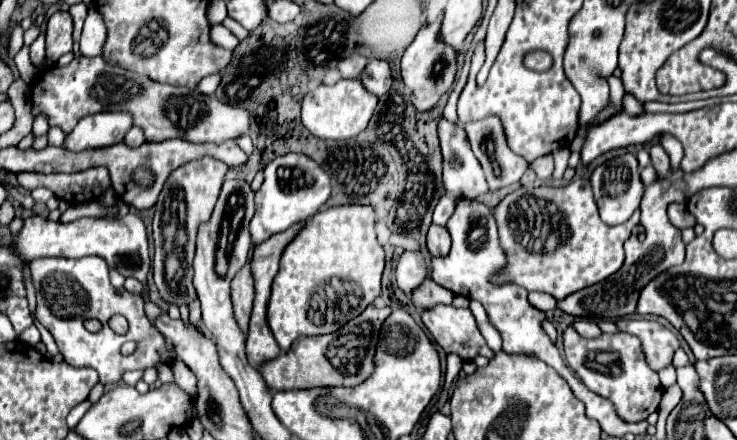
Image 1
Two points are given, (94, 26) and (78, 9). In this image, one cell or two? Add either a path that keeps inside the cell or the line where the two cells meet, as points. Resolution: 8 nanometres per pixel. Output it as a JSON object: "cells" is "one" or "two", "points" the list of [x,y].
{"cells":"two","points":[[80,45],[80,37],[88,14],[88,7]]}

